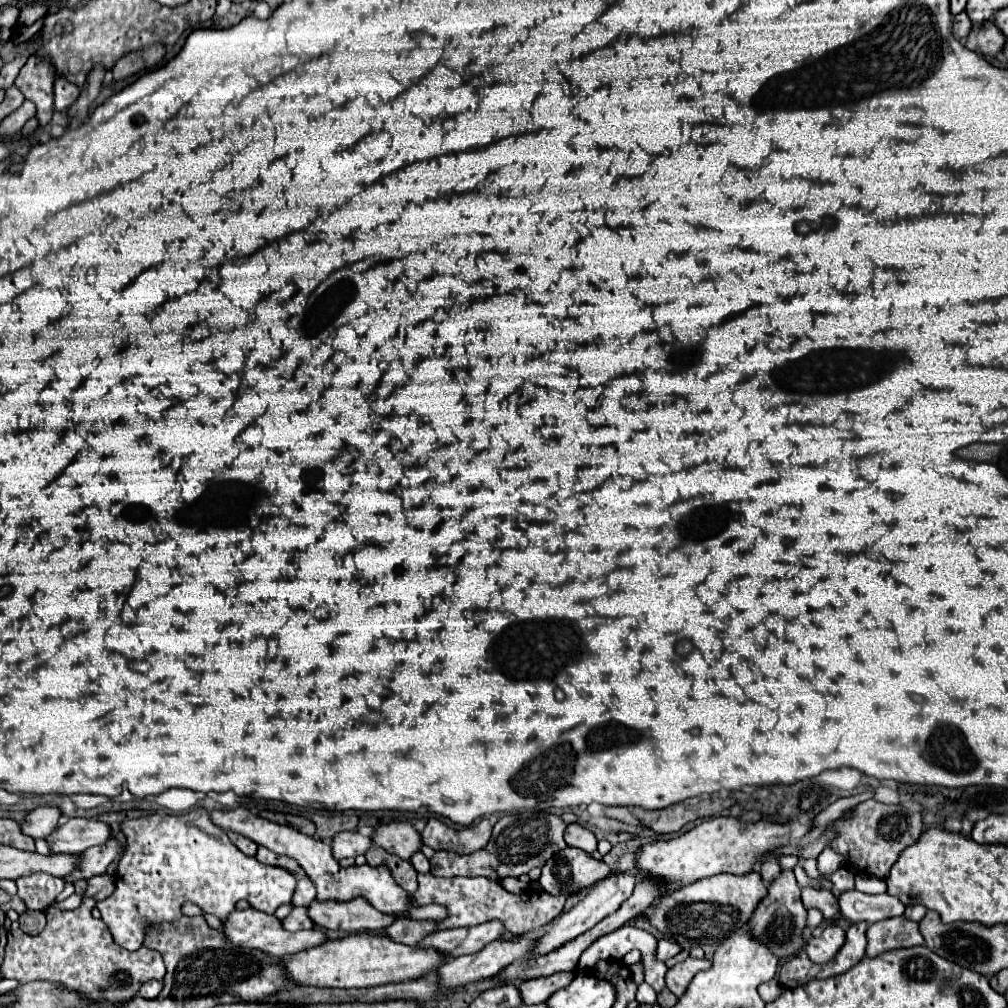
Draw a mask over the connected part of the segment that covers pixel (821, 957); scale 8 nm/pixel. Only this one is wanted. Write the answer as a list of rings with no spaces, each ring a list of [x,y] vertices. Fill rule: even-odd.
[[[833,925],[833,927],[825,927],[821,937],[817,937],[817,939],[811,937],[807,941],[805,951],[811,961],[827,963],[827,961],[831,961],[831,957],[837,955],[837,951],[843,947],[843,943],[845,943],[845,931],[839,925]]]

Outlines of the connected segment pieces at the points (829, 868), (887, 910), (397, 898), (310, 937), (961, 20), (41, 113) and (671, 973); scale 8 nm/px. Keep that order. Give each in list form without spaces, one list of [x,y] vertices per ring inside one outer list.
[[[826,848],[817,858],[818,869],[823,875],[830,875],[844,864],[844,857],[831,848]]]
[[[857,889],[845,891],[839,895],[839,907],[841,915],[849,923],[877,923],[883,919],[889,919],[893,915],[903,915],[905,905],[887,893],[883,895],[867,895]]]
[[[243,807],[233,809],[233,811],[213,811],[211,819],[217,827],[235,831],[235,833],[255,841],[257,845],[271,849],[277,855],[293,857],[303,867],[307,877],[313,881],[319,901],[351,901],[355,897],[365,897],[375,909],[389,913],[389,915],[397,915],[397,917],[401,917],[403,913],[407,913],[413,907],[413,895],[409,895],[407,891],[399,889],[399,885],[395,885],[391,871],[385,865],[371,867],[365,863],[365,865],[353,865],[353,867],[345,869],[339,865],[339,861],[335,861],[335,857],[331,853],[331,845],[325,845],[321,839],[305,835],[305,833],[293,829],[291,825],[279,825],[279,823],[267,821],[263,817],[257,817]]]
[[[253,907],[239,911],[235,909],[227,919],[225,919],[225,935],[229,937],[229,941],[237,947],[249,947],[249,949],[261,949],[265,953],[271,953],[273,957],[285,957],[291,953],[299,953],[299,949],[309,949],[315,945],[321,945],[323,941],[327,941],[327,935],[319,929],[311,929],[311,931],[297,931],[291,933],[287,929],[283,929],[283,923],[269,913],[257,911]]]
[[[963,11],[963,13],[955,15],[953,17],[953,33],[955,33],[955,37],[965,39],[969,35],[969,31],[971,31],[971,19],[967,17],[967,13]]]
[[[29,57],[15,79],[15,87],[25,95],[25,99],[35,103],[39,127],[45,127],[53,115],[53,81],[53,67],[49,61],[39,57]]]
[[[685,959],[683,963],[677,963],[675,967],[671,967],[665,975],[667,979],[667,987],[669,991],[675,995],[675,997],[681,997],[687,989],[687,985],[691,983],[691,979],[703,971],[703,969],[709,969],[711,967],[711,961],[709,959]]]

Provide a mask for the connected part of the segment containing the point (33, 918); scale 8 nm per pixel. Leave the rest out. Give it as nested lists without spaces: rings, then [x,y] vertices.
[[[27,909],[21,915],[19,923],[21,923],[21,931],[25,931],[27,935],[37,935],[45,927],[45,913],[43,911],[31,911],[31,909]]]

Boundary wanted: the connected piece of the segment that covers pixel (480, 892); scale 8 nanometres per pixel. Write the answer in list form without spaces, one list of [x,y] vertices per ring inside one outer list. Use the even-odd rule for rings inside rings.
[[[431,873],[419,875],[419,889],[415,891],[415,903],[417,905],[429,905],[429,903],[439,903],[449,909],[447,919],[439,923],[439,929],[447,927],[465,927],[465,925],[477,925],[485,923],[491,919],[503,921],[505,929],[511,931],[513,935],[525,935],[531,933],[555,917],[561,915],[563,905],[565,905],[563,895],[555,897],[551,893],[543,891],[533,891],[527,893],[527,901],[523,897],[517,897],[501,887],[499,881],[491,881],[487,877],[453,877],[453,879],[439,879]]]

